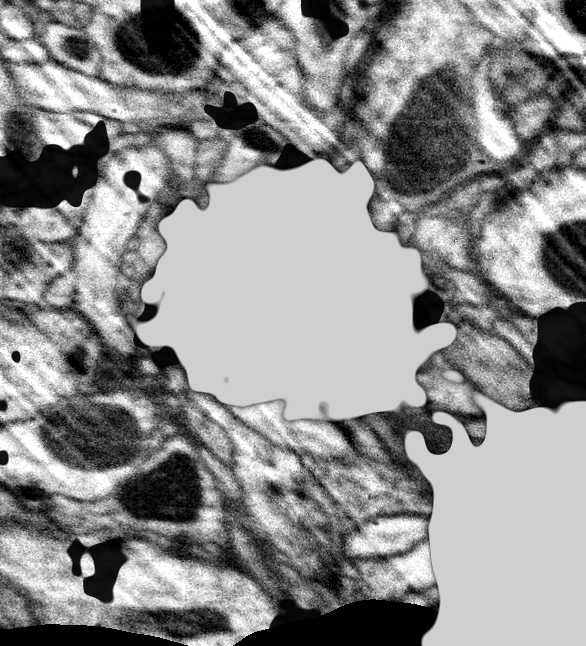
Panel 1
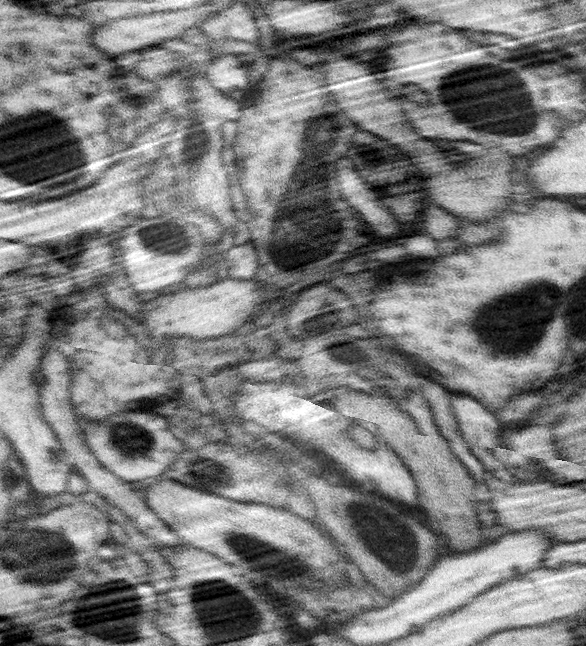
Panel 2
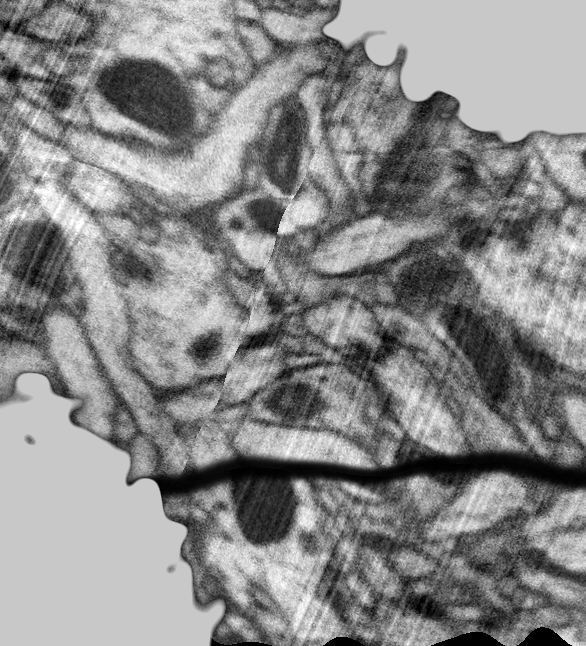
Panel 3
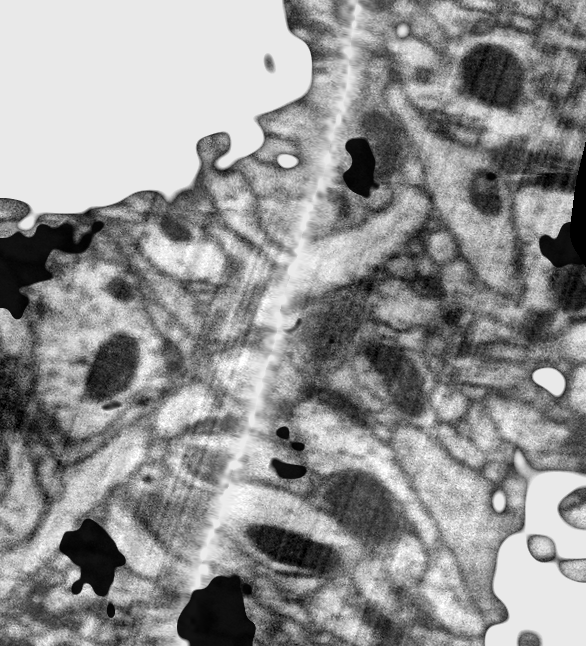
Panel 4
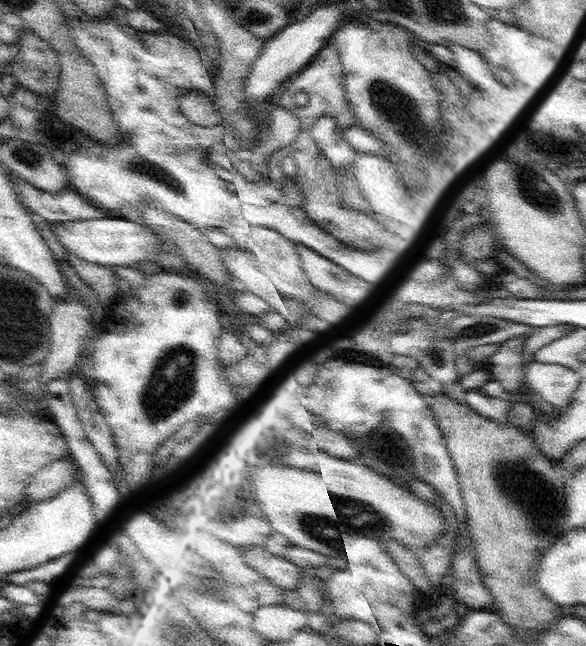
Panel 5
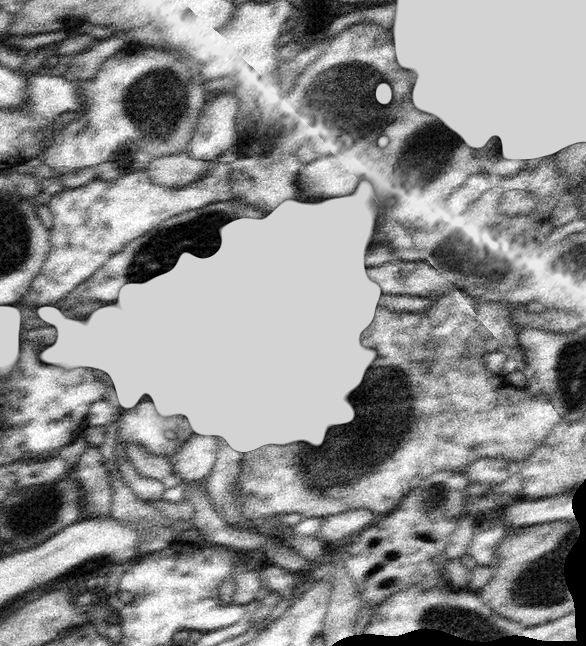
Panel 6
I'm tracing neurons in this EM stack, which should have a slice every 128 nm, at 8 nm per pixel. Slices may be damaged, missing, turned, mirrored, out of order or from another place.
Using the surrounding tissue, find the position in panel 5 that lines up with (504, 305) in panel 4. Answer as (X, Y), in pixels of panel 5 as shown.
(550, 279)

